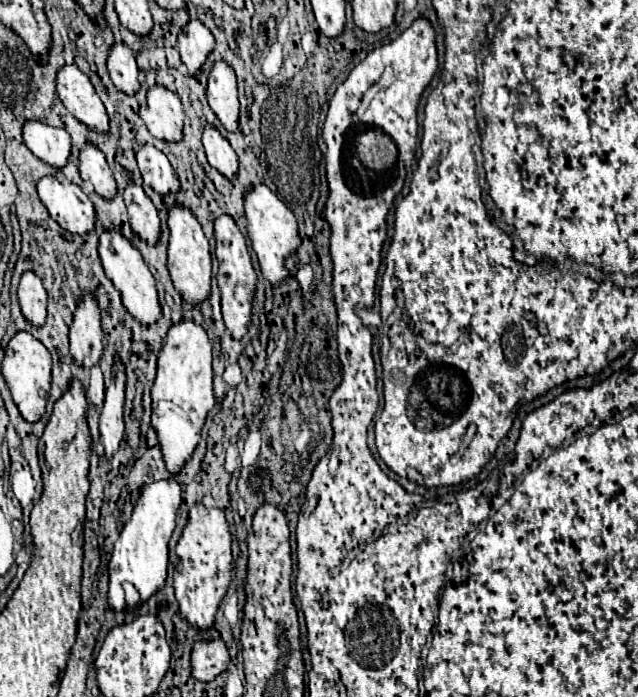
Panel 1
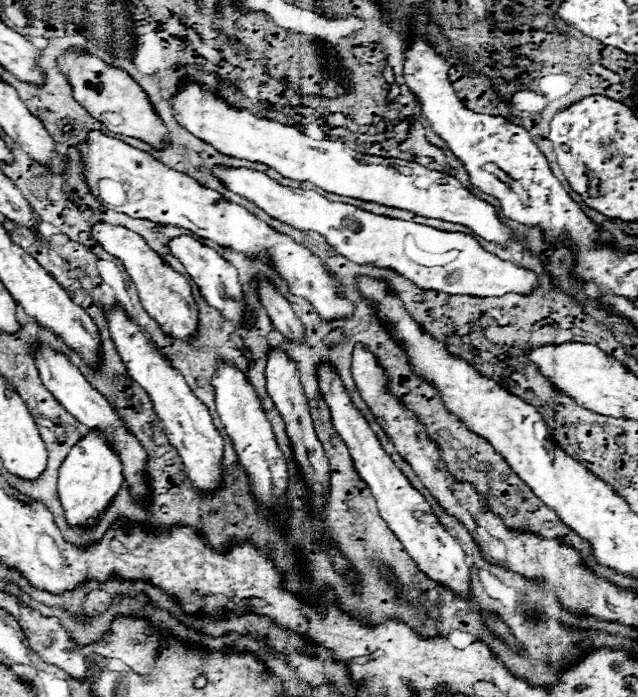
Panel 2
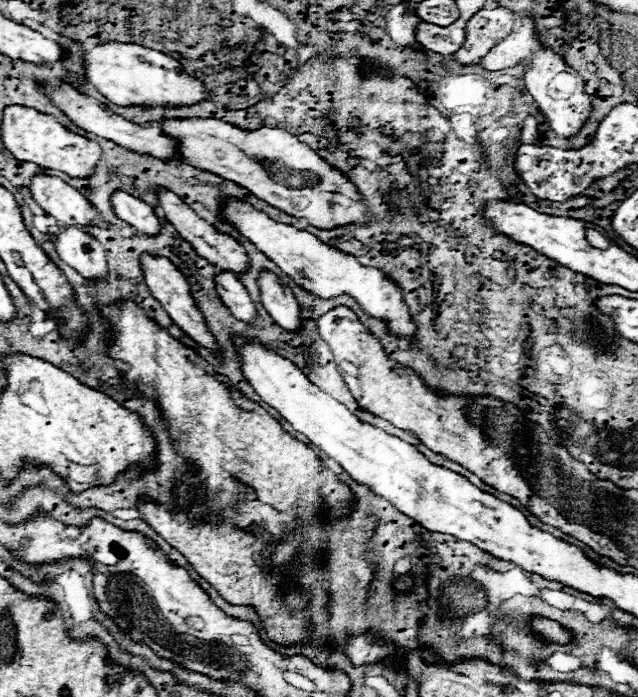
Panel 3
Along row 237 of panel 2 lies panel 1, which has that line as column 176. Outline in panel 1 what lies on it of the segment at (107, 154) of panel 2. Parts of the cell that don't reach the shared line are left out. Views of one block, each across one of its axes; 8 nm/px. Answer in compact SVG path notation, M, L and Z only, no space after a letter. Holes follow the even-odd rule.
M174 202L168 210L170 210L168 212L168 228L170 228L168 270L174 280L174 288L184 296L184 300L198 304L198 302L206 300L210 294L210 276L212 276L210 244L202 232L200 222L196 220L196 216L190 208L184 208L182 204Z

